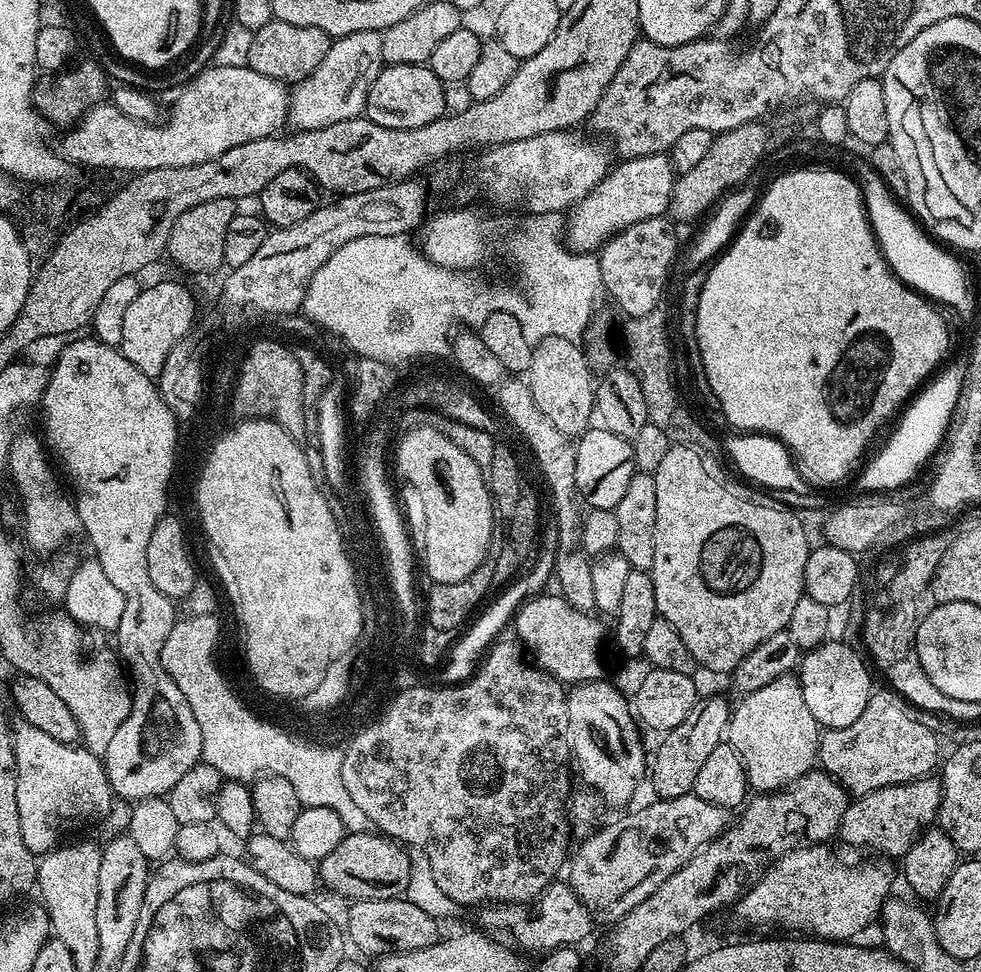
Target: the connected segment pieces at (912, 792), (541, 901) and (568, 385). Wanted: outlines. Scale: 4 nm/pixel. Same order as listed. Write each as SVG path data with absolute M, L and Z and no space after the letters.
M925 778L905 784L882 786L882 790L855 797L849 803L846 814L842 814L838 836L856 848L873 848L876 852L900 858L916 843L921 832L937 819L939 810L939 779Z
M567 882L549 884L548 889L529 904L489 903L481 907L479 912L479 931L520 954L543 954L551 952L553 948L580 946L591 934L592 924L594 925L594 918L586 910L586 906L582 906L572 890L572 885Z
M548 337L535 345L526 383L534 394L534 402L538 402L538 410L542 410L562 434L579 438L588 431L596 410L596 384L594 370L589 367L588 357L579 343L562 337Z

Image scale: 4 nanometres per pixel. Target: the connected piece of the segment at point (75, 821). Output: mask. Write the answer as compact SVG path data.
M17 719L12 724L11 730L18 790L18 826L22 826L22 842L26 842L26 850L30 850L33 856L39 858L57 847L67 837L64 836L67 832L72 832L91 820L103 821L113 806L114 793L108 775L102 770L84 772L88 768L90 756L83 747L58 742L50 738L50 734L38 730L38 726L30 726L30 722L22 719Z

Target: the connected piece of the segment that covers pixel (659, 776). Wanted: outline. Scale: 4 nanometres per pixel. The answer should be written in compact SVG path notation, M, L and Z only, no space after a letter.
M708 696L697 699L694 710L686 714L686 722L674 726L674 730L663 733L659 737L660 745L656 753L650 756L650 784L655 795L662 800L689 795L694 786L694 778L698 778L698 770L706 763L706 757L722 742L728 727L730 704L720 696Z

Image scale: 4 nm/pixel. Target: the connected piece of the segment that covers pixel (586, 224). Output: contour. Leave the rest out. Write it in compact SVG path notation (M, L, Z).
M659 152L621 159L608 176L594 186L594 190L573 204L567 213L567 247L573 252L595 253L615 232L622 231L626 226L664 216L672 200L676 178L671 159Z

